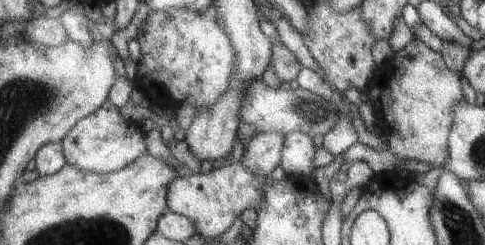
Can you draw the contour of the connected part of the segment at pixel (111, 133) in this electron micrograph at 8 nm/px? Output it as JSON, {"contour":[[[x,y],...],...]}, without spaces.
{"contour":[[[109,100],[92,114],[81,118],[68,132],[61,143],[69,165],[83,173],[111,173],[119,171],[139,156],[148,153],[146,149],[146,131],[140,122],[126,119],[126,112]]]}

